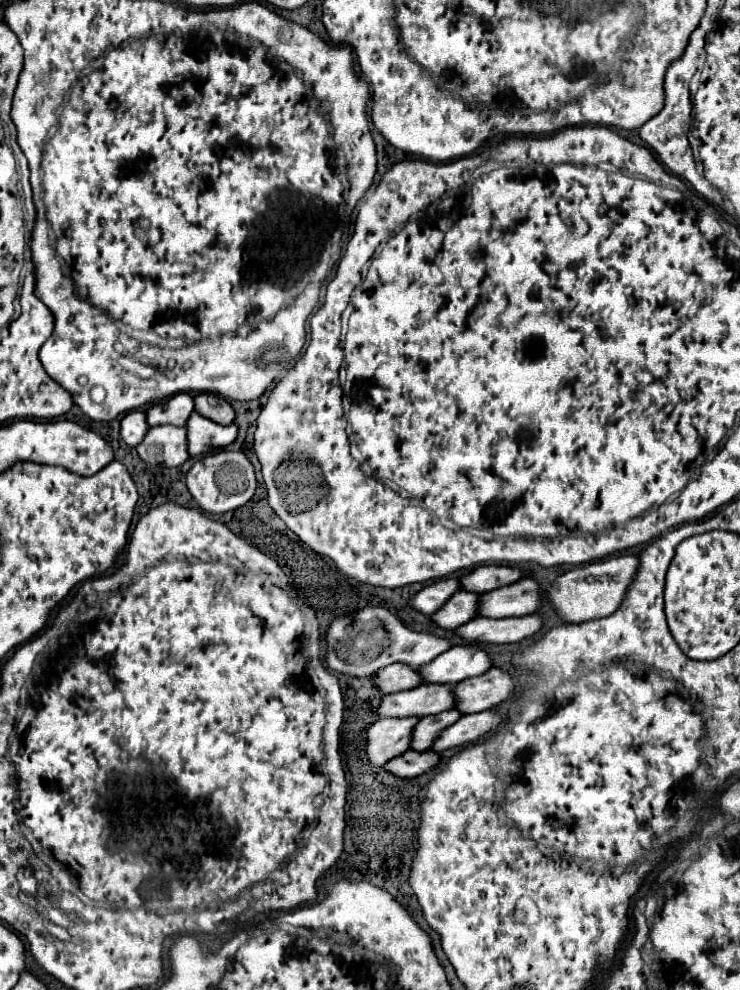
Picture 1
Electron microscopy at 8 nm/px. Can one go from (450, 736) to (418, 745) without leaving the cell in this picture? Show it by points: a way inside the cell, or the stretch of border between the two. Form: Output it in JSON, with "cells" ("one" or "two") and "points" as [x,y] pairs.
{"cells":"two","points":[[430,750],[437,735],[445,727],[453,725],[462,714]]}

